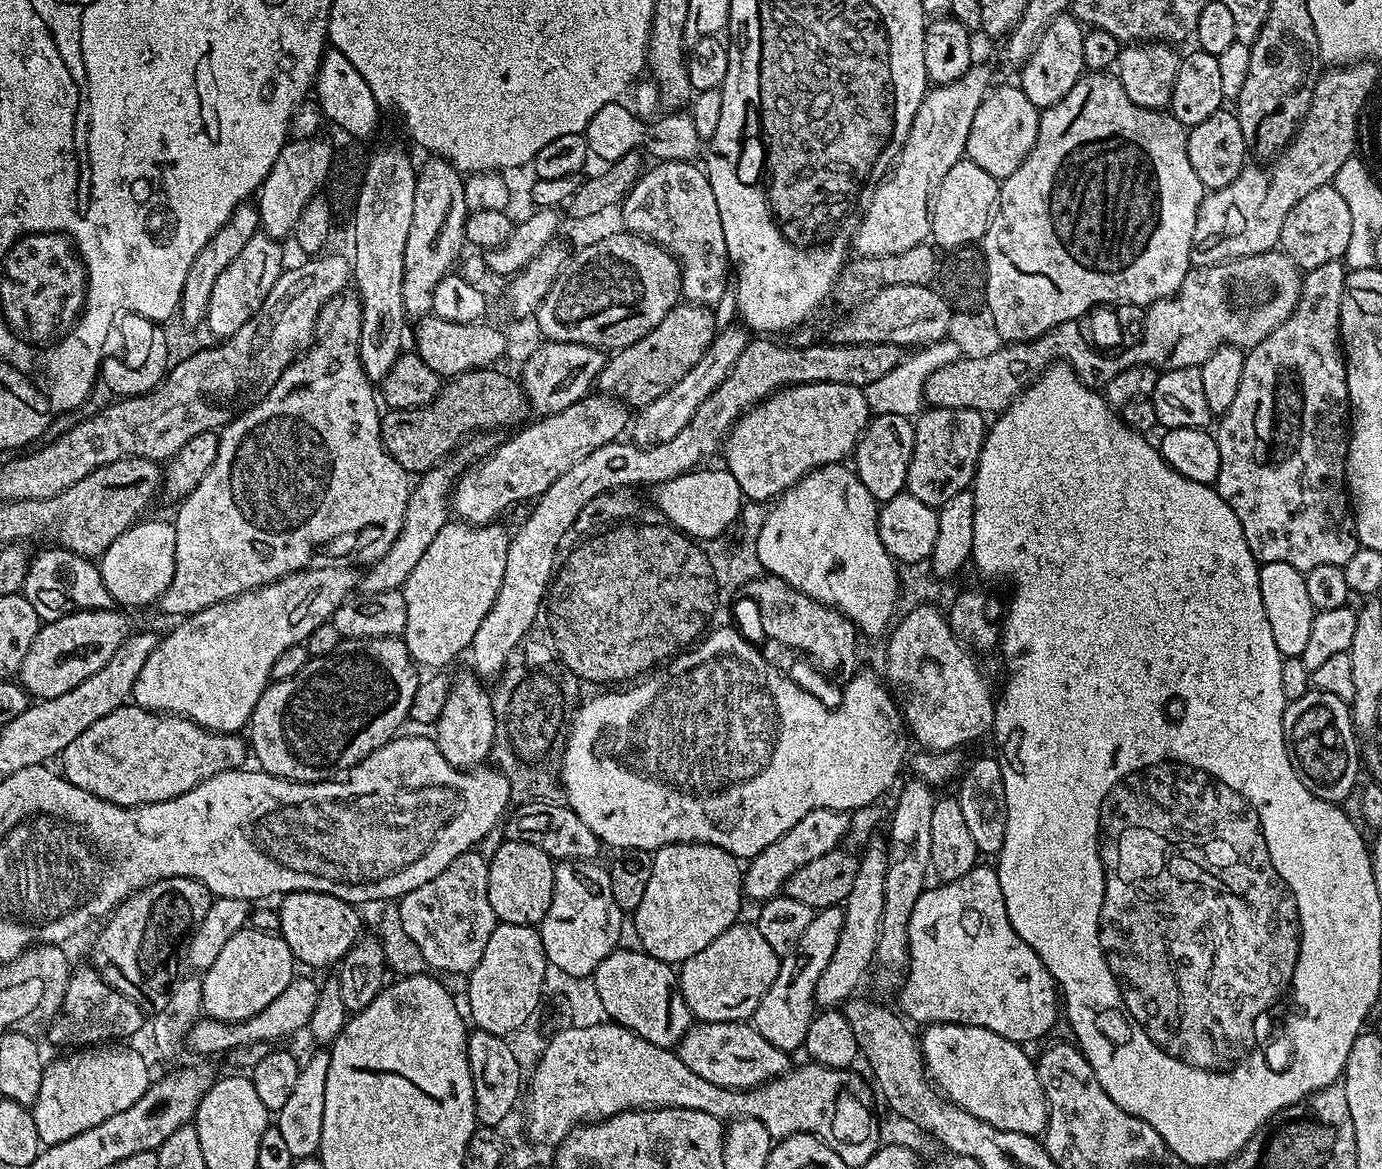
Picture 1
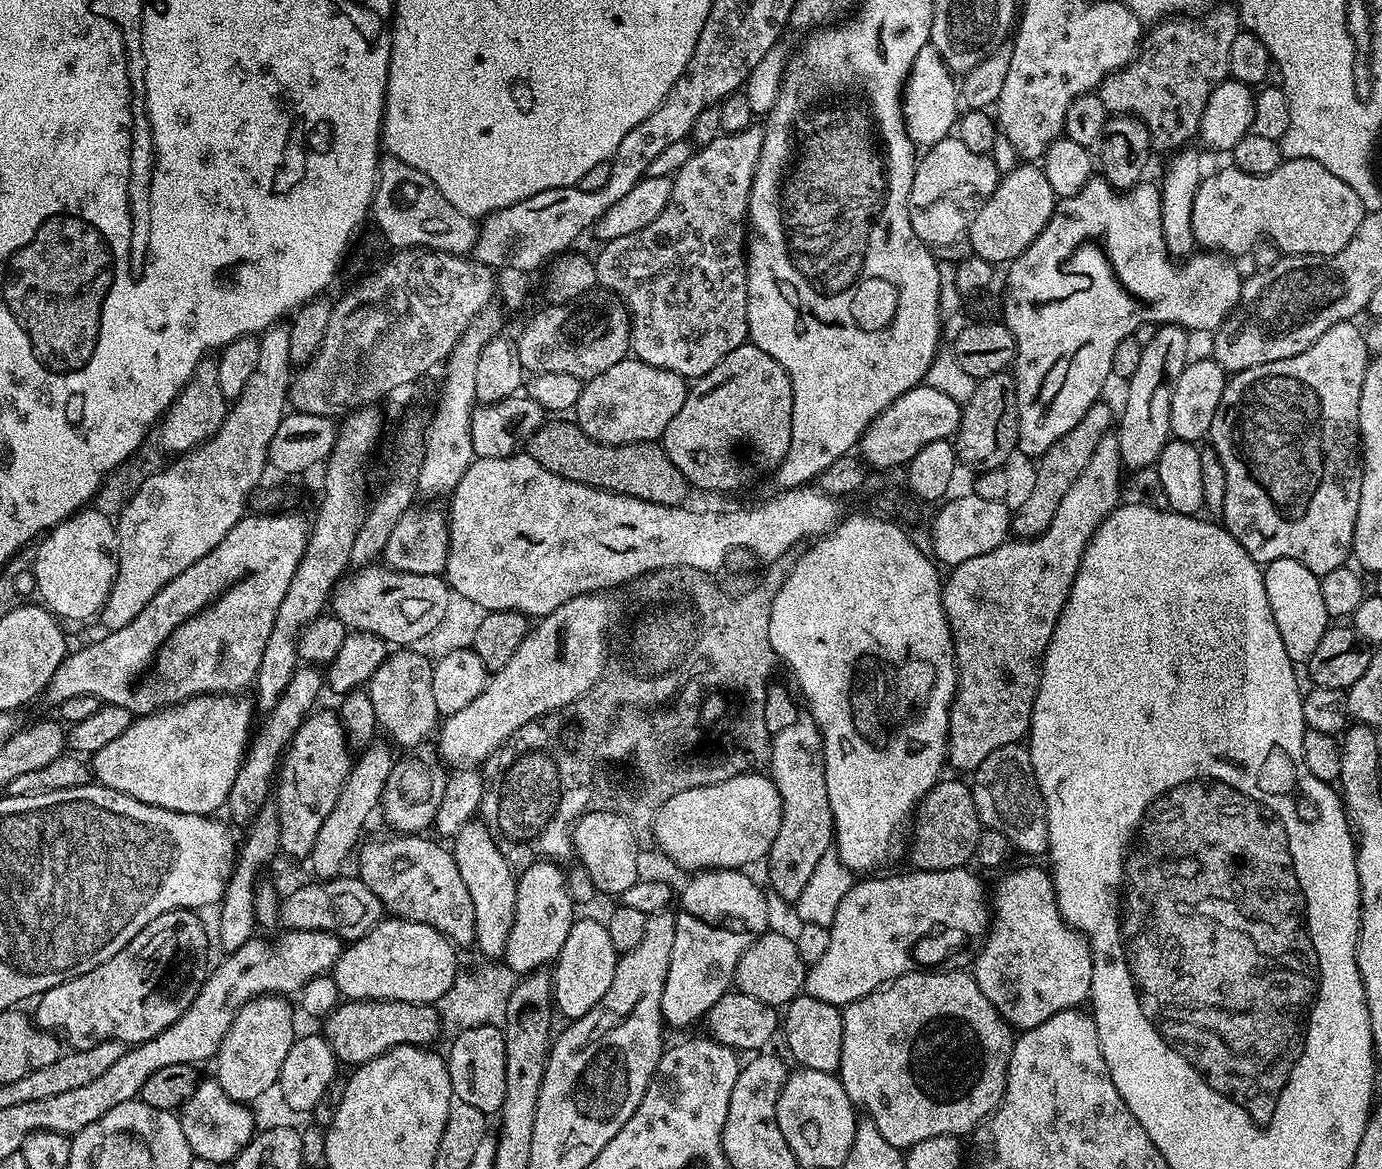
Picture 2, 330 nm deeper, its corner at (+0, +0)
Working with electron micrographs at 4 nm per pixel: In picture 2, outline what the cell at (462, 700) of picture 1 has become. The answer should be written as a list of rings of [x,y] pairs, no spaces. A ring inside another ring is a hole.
[[[473,818],[469,824],[454,837],[450,851],[458,866],[458,874],[462,874],[462,882],[466,882],[466,890],[470,890],[470,902],[474,902],[474,920],[476,922],[475,947],[480,948],[484,958],[503,957],[506,950],[506,938],[510,934],[510,926],[514,926],[514,910],[516,909],[517,873],[512,873],[512,864],[504,857],[502,849],[496,845],[497,837],[480,818]]]

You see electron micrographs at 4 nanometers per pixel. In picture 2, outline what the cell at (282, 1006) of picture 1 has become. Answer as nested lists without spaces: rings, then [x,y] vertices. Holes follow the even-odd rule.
[[[344,1000],[336,1005],[329,1016],[323,1017],[322,1035],[328,1045],[334,1050],[337,1061],[341,1065],[359,1066],[386,1054],[391,1048],[403,1044],[418,1044],[421,1046],[435,1045],[435,1040],[442,1033],[441,1013],[430,1004],[411,1004],[410,1002],[394,1002],[393,1000]]]

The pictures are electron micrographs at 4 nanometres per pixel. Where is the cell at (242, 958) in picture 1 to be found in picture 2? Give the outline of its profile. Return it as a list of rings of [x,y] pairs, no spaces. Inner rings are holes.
[[[280,994],[255,996],[240,1007],[230,1030],[226,1030],[226,1038],[222,1038],[222,1046],[214,1057],[214,1078],[239,1104],[251,1105],[259,1094],[280,1079],[282,1062],[286,1062],[290,1046],[298,1038],[296,1020],[287,1003],[291,1004]]]

